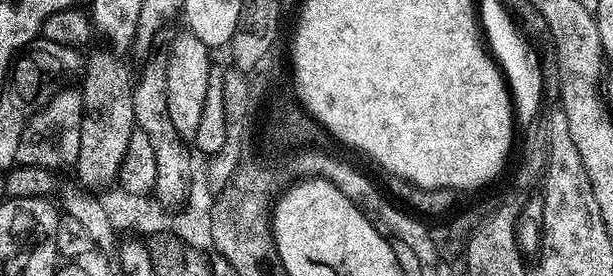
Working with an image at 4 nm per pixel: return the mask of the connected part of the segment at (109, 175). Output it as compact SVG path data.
M95 52L88 60L86 57L82 76L81 146L79 157L75 159L73 168L74 171L79 171L79 176L77 176L79 184L107 186L118 177L119 166L123 161L129 138L137 131L133 114L133 94L131 93L133 72L127 69L127 64L121 57L114 56L111 52Z

